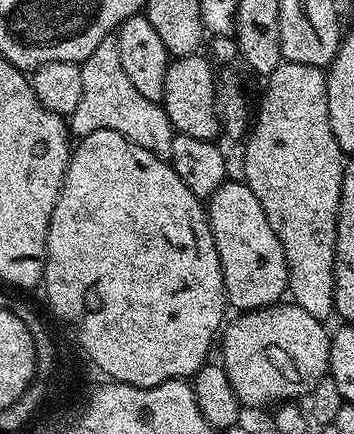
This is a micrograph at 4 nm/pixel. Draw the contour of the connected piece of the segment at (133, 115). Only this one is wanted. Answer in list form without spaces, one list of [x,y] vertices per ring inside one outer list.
[[[115,36],[94,47],[94,55],[87,57],[80,65],[82,75],[81,102],[70,117],[70,129],[77,138],[90,135],[94,131],[109,129],[118,131],[126,139],[146,147],[154,155],[167,159],[174,130],[166,115],[163,104],[144,98],[130,84],[126,71],[122,71],[122,59],[118,55]]]

